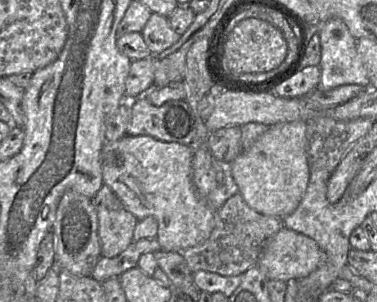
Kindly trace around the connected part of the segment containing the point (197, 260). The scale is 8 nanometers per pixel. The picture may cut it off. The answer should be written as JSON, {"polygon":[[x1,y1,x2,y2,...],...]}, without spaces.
{"polygon":[[237,192,216,210,214,227,204,242,176,252,184,257,193,273,207,271,222,276,242,275,256,265,266,240,282,228,284,218,258,213]]}

